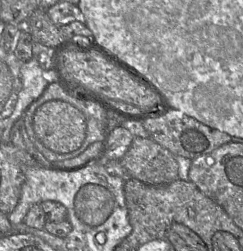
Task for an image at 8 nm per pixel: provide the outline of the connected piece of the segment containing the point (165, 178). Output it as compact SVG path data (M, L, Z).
M134 137L120 161L131 178L146 185L167 185L178 179L176 157L150 137Z

